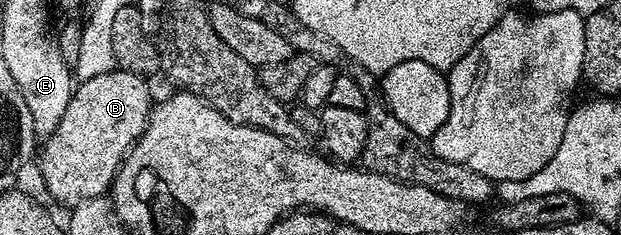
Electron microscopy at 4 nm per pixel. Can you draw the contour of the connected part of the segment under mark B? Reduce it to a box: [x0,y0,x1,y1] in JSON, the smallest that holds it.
[38,70,154,206]

